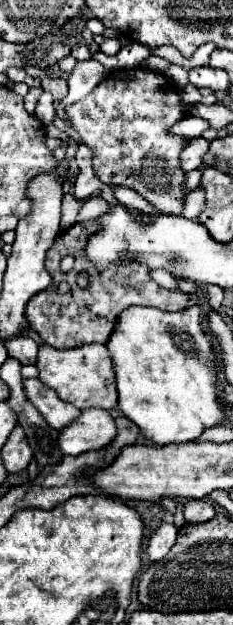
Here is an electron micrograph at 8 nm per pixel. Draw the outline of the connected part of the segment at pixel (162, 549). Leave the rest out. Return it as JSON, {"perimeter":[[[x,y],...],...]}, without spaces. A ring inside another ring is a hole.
{"perimeter":[[[161,523],[161,527],[149,539],[149,547],[147,547],[149,559],[151,561],[163,559],[169,553],[169,549],[175,545],[175,537],[177,537],[175,523]]]}

